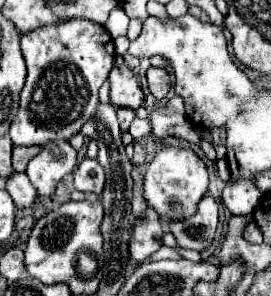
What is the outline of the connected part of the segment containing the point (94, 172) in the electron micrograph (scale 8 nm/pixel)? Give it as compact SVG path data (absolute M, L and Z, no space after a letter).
M85 157L85 159L77 165L73 177L75 177L75 189L77 189L77 191L101 195L103 185L105 185L105 171L103 171L103 167L101 167L95 159Z

